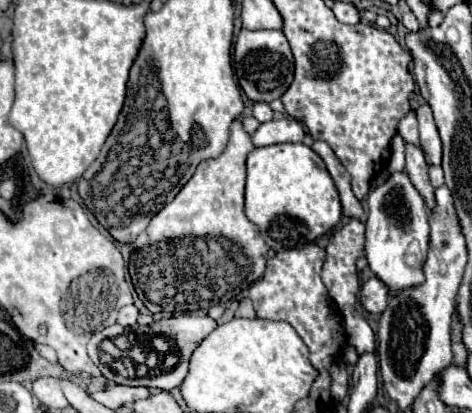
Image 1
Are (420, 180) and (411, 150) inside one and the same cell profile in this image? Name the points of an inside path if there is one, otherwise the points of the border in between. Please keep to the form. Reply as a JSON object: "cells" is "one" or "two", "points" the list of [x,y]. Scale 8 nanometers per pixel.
{"cells":"one","points":[[411,163]]}

